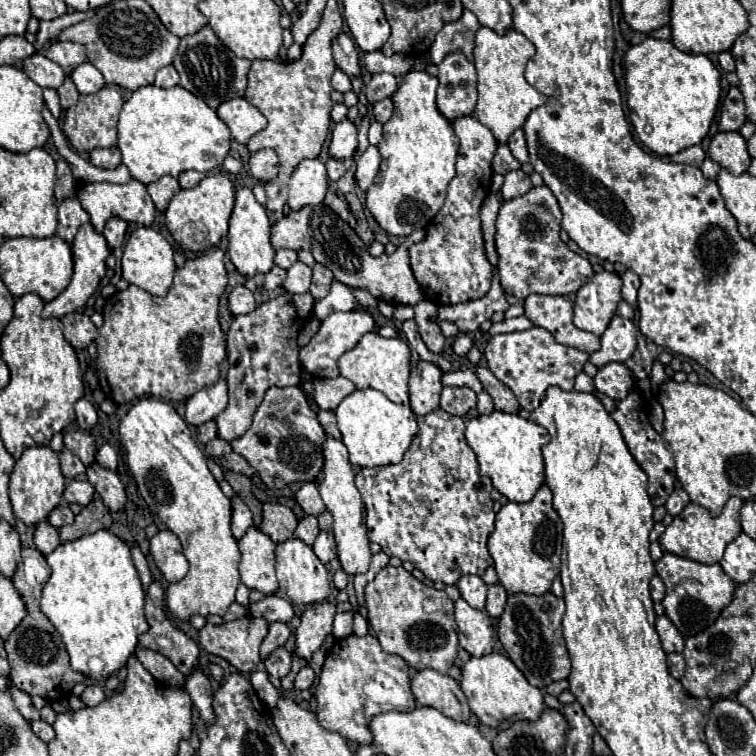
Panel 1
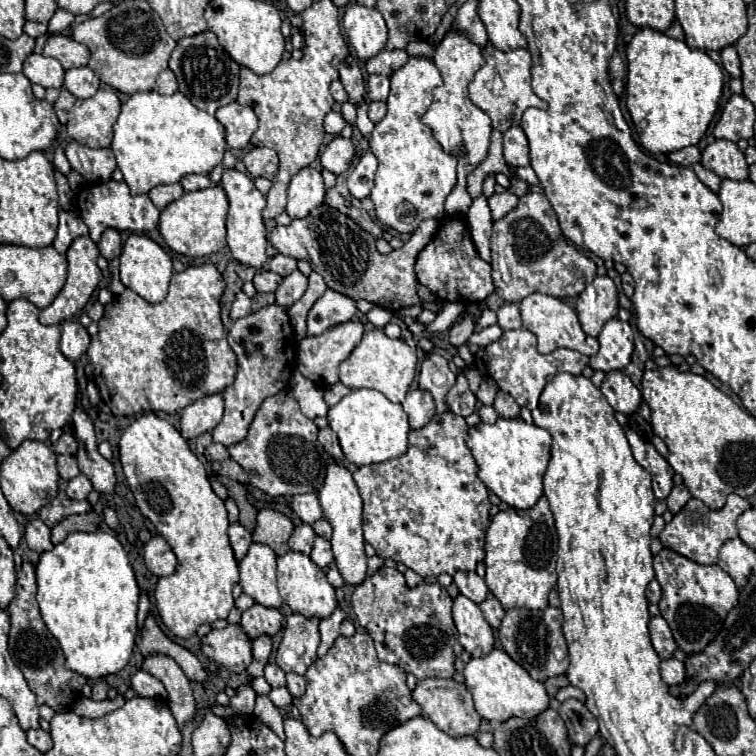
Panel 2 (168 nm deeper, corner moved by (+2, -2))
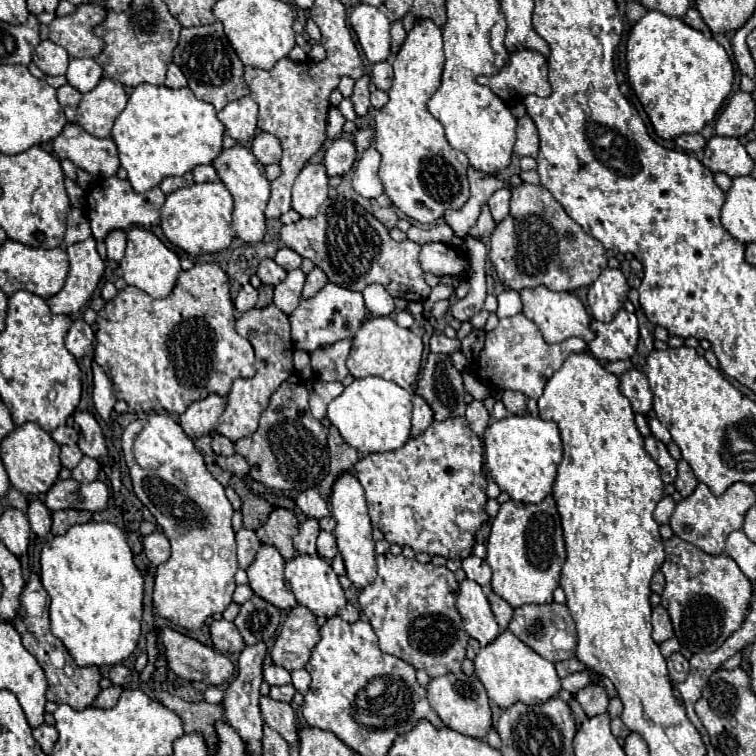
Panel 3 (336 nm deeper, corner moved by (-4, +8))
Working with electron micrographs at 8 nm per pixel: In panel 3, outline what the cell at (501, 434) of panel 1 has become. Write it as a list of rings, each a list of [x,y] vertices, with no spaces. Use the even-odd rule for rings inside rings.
[[[509,414],[507,418],[493,420],[487,426],[483,442],[485,466],[491,472],[493,480],[499,484],[499,488],[511,496],[511,500],[523,504],[539,504],[547,494],[551,494],[557,466],[563,458],[561,436],[555,422],[545,422],[531,414]]]

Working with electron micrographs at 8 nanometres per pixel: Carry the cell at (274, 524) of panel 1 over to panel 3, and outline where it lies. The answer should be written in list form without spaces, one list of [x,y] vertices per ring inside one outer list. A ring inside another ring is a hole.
[[[275,508],[269,514],[267,522],[257,530],[257,536],[263,544],[275,546],[285,560],[291,560],[291,556],[297,554],[297,550],[293,548],[293,536],[297,532],[297,526],[299,522],[291,510]]]

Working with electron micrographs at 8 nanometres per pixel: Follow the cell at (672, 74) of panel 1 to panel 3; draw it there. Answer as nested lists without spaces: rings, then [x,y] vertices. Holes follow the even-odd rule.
[[[651,10],[631,30],[627,42],[627,76],[651,120],[655,134],[663,140],[673,140],[683,134],[701,132],[705,124],[716,118],[733,86],[733,64],[725,48],[713,38],[707,38],[703,32],[689,28],[679,18],[669,18]]]

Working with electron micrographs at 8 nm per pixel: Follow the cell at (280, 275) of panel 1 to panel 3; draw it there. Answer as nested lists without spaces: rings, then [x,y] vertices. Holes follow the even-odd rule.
[[[261,260],[259,270],[257,270],[257,276],[261,278],[261,282],[263,282],[263,284],[277,286],[279,282],[283,282],[283,280],[285,280],[287,272],[285,272],[279,264],[275,264],[273,260]]]

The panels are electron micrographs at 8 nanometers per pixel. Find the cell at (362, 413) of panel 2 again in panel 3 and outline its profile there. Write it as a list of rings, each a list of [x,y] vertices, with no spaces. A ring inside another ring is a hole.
[[[377,376],[359,378],[329,404],[327,418],[341,432],[343,440],[363,456],[371,452],[391,452],[411,438],[411,394],[395,382]]]

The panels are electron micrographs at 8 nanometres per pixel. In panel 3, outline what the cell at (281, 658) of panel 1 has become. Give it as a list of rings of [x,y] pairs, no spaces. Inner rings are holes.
[[[271,664],[265,668],[265,680],[271,684],[271,686],[281,686],[281,684],[289,684],[291,682],[291,672],[285,670],[283,666],[277,666],[277,664]]]

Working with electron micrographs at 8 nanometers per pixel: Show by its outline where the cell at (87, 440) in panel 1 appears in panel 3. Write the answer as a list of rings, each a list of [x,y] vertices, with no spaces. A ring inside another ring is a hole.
[[[59,426],[51,432],[51,436],[57,444],[67,444],[67,446],[77,444],[77,432],[71,426]]]

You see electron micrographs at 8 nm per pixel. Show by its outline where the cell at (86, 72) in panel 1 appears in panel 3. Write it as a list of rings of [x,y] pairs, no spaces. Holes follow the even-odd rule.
[[[73,58],[65,76],[73,88],[79,92],[89,92],[103,78],[103,70],[93,58]]]

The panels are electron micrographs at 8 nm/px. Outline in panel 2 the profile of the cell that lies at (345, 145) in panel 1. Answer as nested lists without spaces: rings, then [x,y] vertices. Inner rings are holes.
[[[335,136],[325,152],[321,154],[321,166],[329,172],[333,172],[335,176],[343,174],[349,170],[351,166],[351,160],[353,160],[353,154],[355,154],[355,148],[351,144],[351,140],[343,138],[343,136]]]

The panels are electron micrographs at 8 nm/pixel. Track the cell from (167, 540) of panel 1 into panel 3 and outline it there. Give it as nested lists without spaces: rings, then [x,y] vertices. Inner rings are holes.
[[[153,532],[149,536],[143,538],[143,550],[147,554],[147,558],[153,562],[153,564],[163,564],[169,560],[171,556],[171,546],[169,546],[169,540],[163,532]]]

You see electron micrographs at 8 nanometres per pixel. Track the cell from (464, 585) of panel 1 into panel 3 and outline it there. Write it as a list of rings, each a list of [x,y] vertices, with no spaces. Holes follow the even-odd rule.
[[[471,554],[469,558],[465,558],[461,562],[461,568],[465,570],[467,578],[473,580],[473,582],[477,582],[479,586],[483,586],[483,588],[491,586],[491,568],[489,568],[489,564],[485,560],[481,560],[481,558],[477,558],[477,556]]]

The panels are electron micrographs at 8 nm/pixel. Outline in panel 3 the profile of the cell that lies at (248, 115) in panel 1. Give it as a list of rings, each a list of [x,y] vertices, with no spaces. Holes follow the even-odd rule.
[[[243,96],[239,100],[229,102],[221,112],[217,112],[217,118],[223,122],[225,132],[235,138],[237,142],[247,142],[255,136],[257,128],[257,104],[251,100],[251,96]]]

